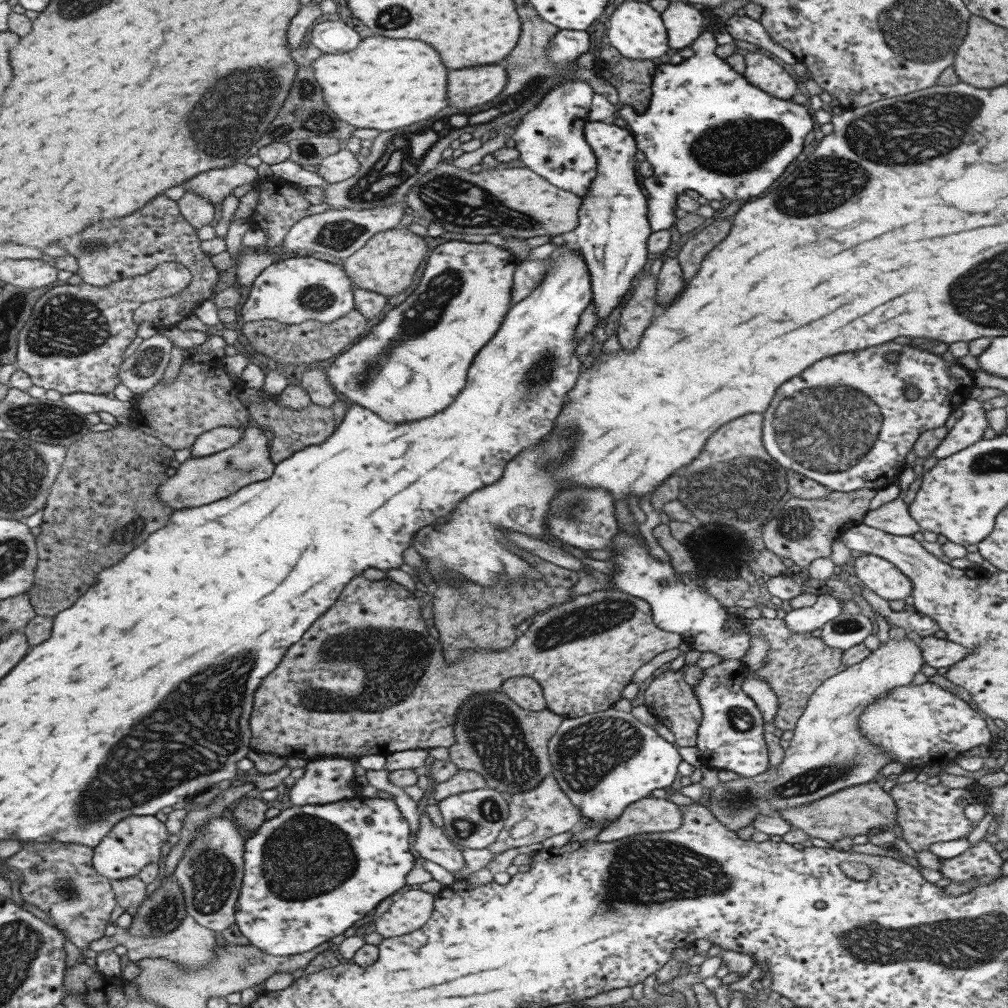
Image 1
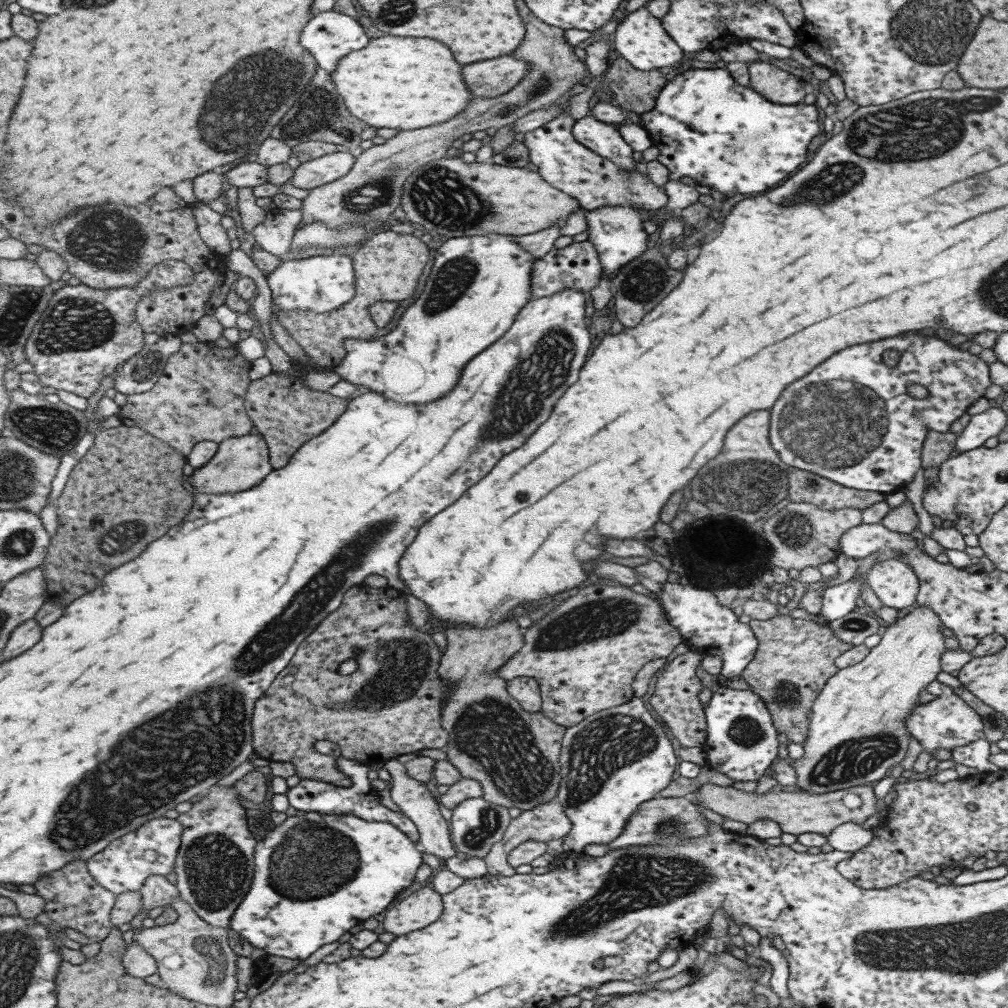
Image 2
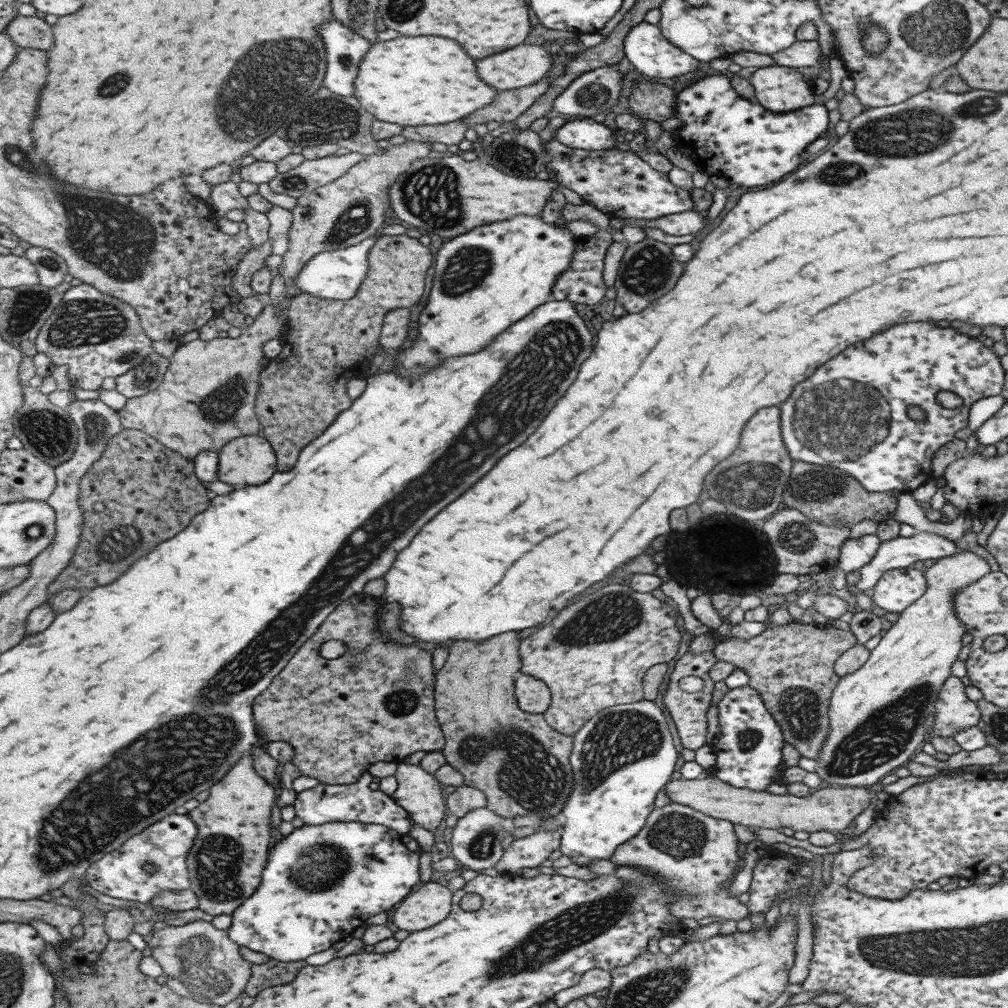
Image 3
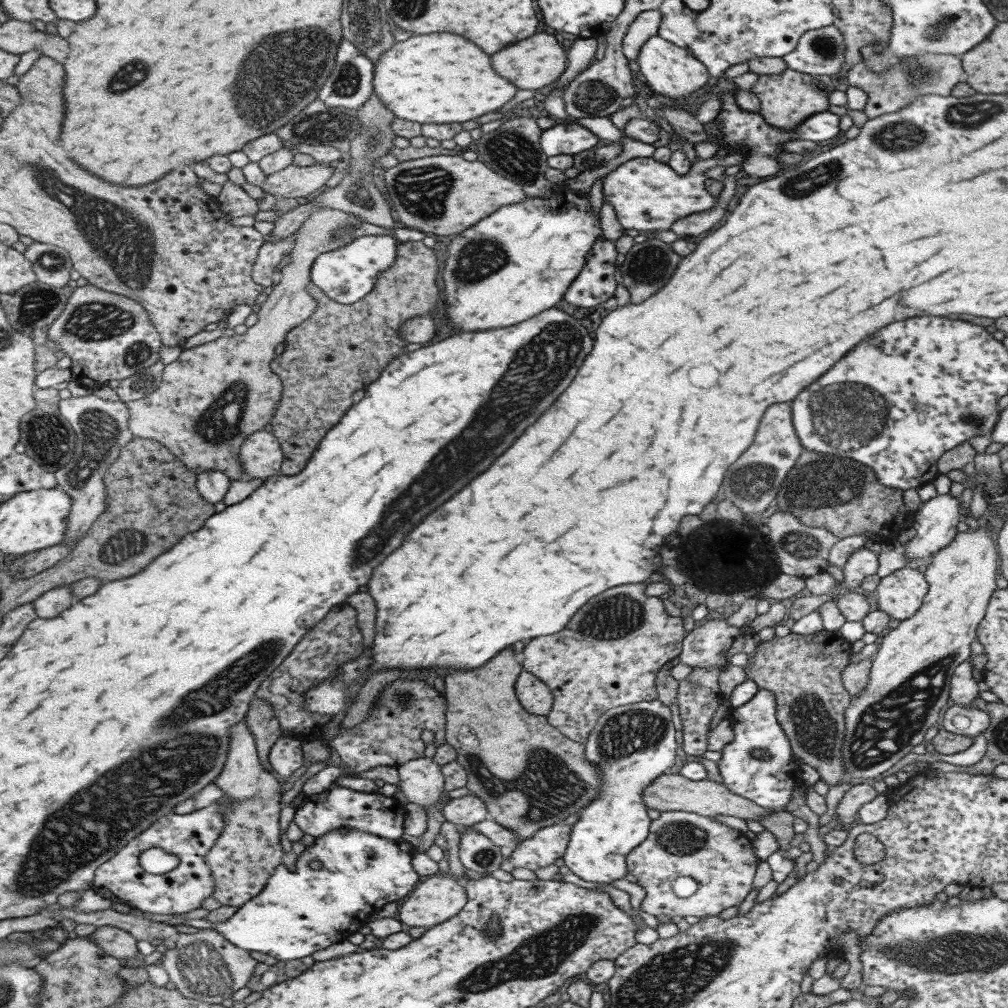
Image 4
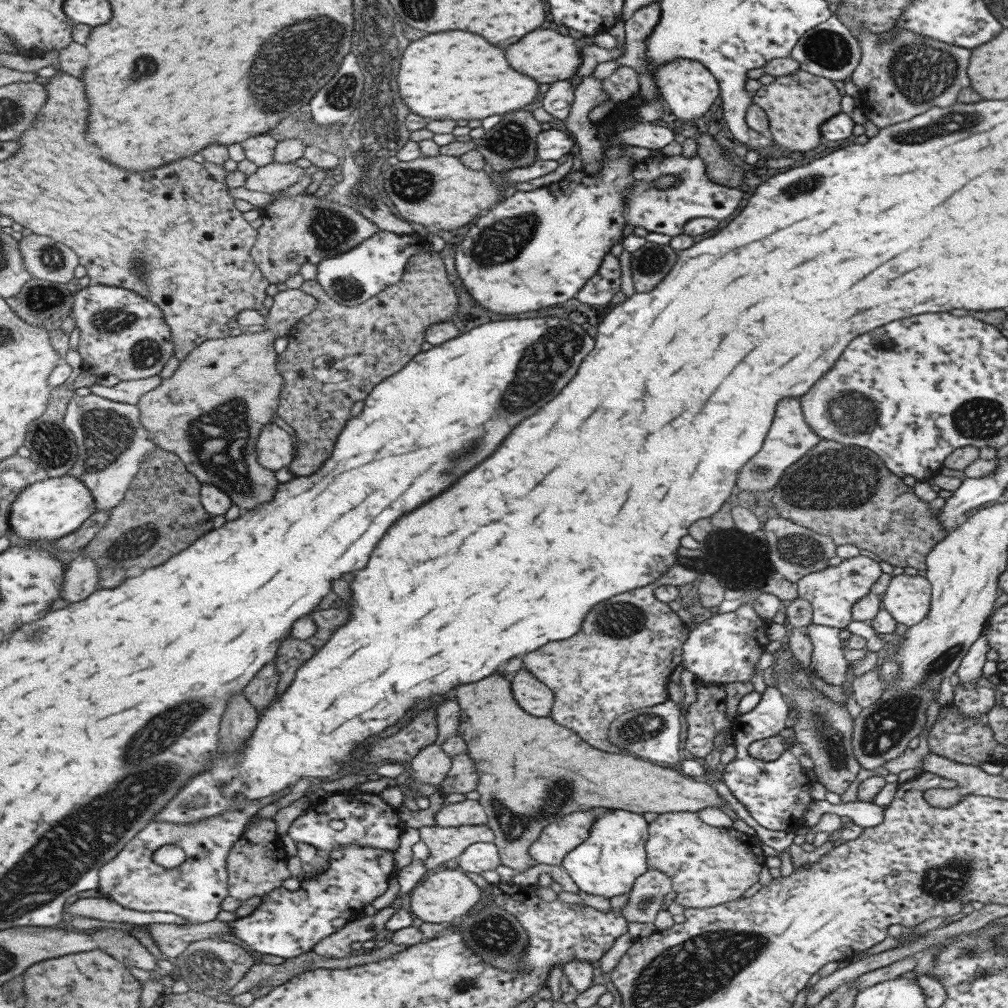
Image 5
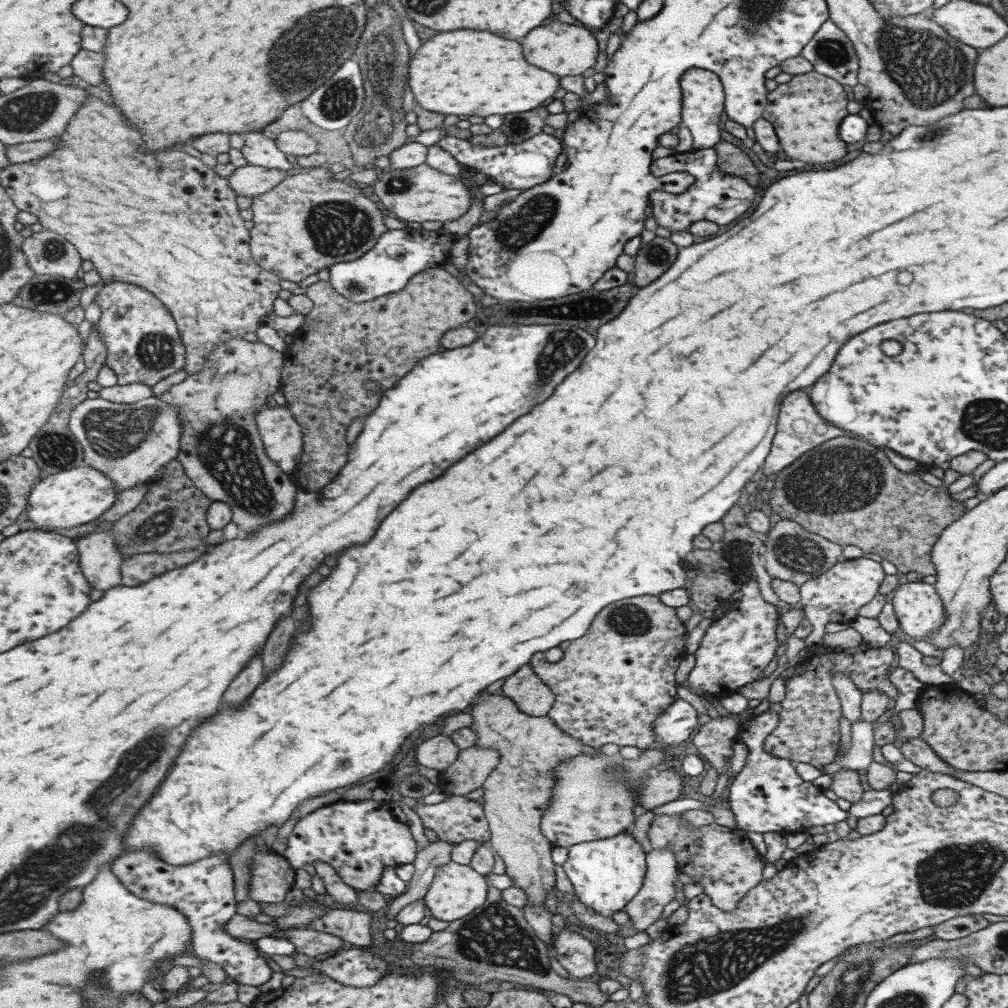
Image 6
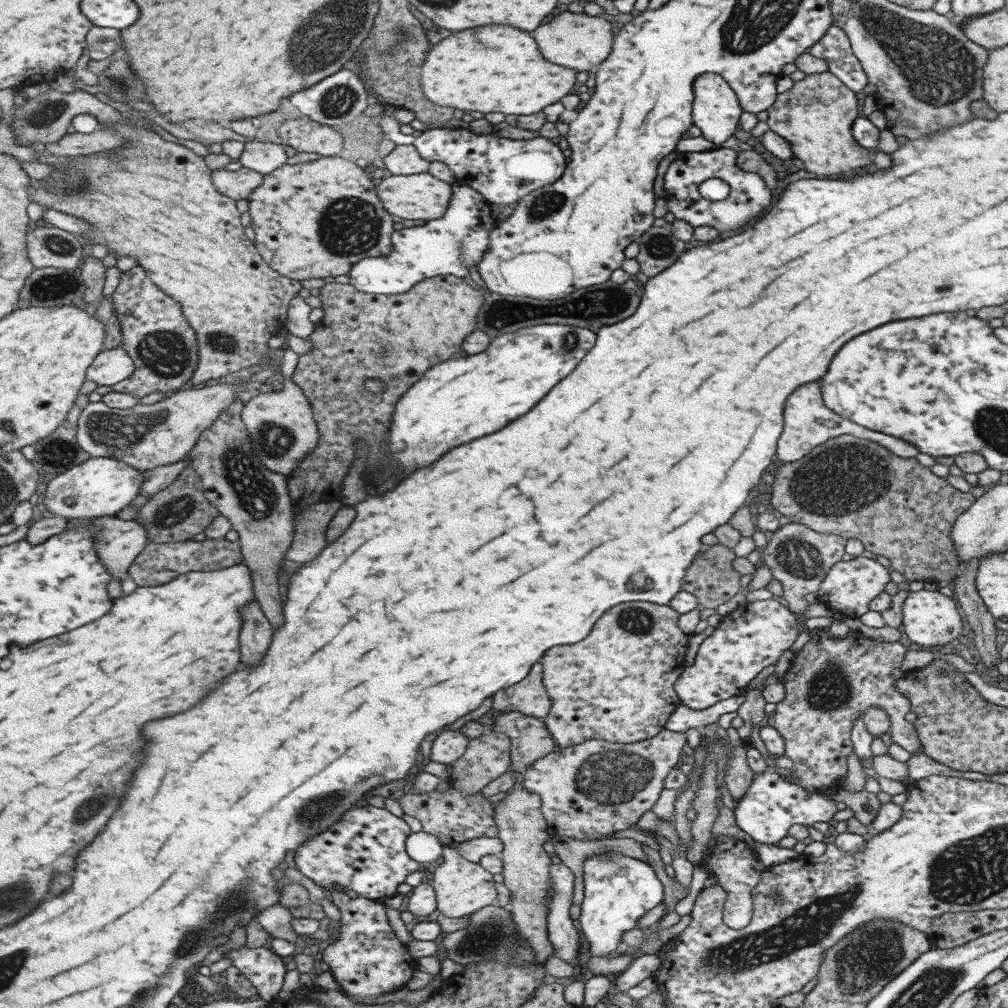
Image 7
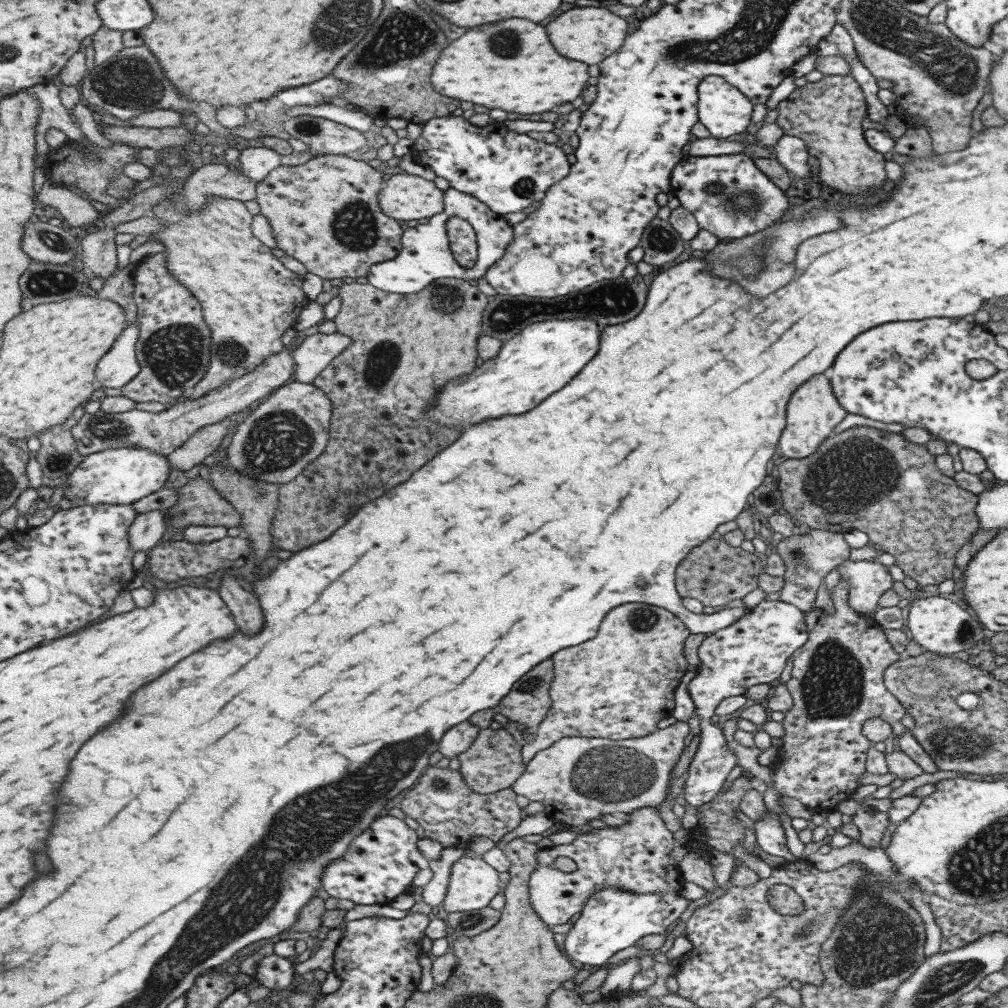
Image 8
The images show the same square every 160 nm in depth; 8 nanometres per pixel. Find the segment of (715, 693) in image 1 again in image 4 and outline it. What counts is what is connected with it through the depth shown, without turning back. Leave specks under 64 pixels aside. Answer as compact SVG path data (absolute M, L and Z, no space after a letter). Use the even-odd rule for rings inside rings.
M758 689L747 702L733 707L727 719L733 738L720 750L720 759L716 762L725 789L763 810L783 810L795 787L804 785L799 775L799 762L793 759L787 737L777 724L773 693ZM754 750L766 750L767 758L754 757Z

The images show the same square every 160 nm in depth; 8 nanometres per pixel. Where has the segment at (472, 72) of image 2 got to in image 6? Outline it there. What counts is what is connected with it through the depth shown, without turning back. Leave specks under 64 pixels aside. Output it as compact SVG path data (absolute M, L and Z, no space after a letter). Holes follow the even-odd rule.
M557 20L547 26L537 26L523 38L521 56L525 58L527 64L559 77L582 74L587 68L593 67L597 58L597 41L592 34L593 30L577 22L569 25Z

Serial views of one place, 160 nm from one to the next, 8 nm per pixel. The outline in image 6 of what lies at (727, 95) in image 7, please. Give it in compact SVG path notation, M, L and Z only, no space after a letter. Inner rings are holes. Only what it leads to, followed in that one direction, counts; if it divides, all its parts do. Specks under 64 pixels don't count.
M693 67L683 71L683 74L678 78L678 85L681 88L681 125L690 132L691 149L712 148L717 141L721 141L721 137L719 137L721 120L719 118L724 113L724 93L719 77L710 70Z

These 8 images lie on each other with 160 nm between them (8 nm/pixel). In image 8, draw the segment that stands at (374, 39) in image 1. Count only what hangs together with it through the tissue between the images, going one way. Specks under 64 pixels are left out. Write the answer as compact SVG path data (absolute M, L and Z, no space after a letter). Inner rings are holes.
M509 18L503 22L493 22L485 26L477 26L467 30L459 40L453 40L449 46L445 46L433 64L428 76L433 91L439 95L449 96L455 100L473 102L485 108L499 108L505 112L517 112L517 114L541 114L549 112L551 108L571 102L577 98L585 86L589 75L587 64L575 60L561 58L555 54L553 46L549 44L545 36L545 28L537 26L533 22L525 22L521 18Z

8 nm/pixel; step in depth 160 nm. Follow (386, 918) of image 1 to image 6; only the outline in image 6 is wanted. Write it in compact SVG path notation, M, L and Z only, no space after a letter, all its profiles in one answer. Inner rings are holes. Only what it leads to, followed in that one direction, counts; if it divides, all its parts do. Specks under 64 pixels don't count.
M450 860L447 864L435 869L432 881L422 896L423 903L431 917L443 922L451 922L465 917L482 906L487 896L487 887L484 875L475 872L469 865L457 864Z

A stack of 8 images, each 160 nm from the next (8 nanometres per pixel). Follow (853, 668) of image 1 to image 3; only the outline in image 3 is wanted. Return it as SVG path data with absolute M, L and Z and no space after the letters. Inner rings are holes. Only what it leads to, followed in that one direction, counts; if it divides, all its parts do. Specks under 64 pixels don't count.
M957 550L955 553L937 558L937 561L927 569L922 569L925 580L926 589L924 593L912 602L907 608L904 608L900 613L892 616L892 625L890 628L880 636L880 641L869 651L868 659L852 673L845 676L838 677L836 685L830 692L829 702L827 705L826 715L828 718L829 728L825 740L822 742L818 755L816 756L815 774L821 779L824 786L830 787L865 787L875 784L883 776L889 775L890 771L905 765L911 759L913 753L918 751L923 744L923 735L929 732L927 722L931 722L934 717L934 700L936 699L938 690L941 688L941 683L950 675L950 666L957 660L957 654L961 648L961 636L966 633L964 624L957 620L955 616L954 606L952 603L952 596L966 584L976 581L978 578L989 574L989 566L984 559L977 557L977 555L969 551Z

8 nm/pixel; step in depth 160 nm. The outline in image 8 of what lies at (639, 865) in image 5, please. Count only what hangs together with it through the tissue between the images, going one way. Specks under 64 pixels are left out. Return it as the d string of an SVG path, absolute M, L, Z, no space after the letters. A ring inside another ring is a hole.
M605 887L595 891L584 902L579 918L565 935L565 954L571 962L580 966L605 964L615 952L629 948L647 934L665 934L678 922L688 902L677 893L632 893L617 887Z

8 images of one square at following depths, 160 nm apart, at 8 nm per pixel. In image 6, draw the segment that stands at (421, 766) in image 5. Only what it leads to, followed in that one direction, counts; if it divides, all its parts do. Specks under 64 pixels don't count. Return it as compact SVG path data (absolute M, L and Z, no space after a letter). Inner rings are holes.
M438 734L417 745L414 757L417 765L441 772L455 760L458 752L449 736Z

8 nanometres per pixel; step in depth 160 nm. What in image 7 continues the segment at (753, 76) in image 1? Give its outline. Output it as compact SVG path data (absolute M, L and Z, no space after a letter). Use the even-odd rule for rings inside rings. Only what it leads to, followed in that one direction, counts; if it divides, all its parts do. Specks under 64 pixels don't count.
M825 70L793 81L789 90L777 93L773 104L766 112L768 130L782 136L789 143L792 156L801 160L807 172L813 172L817 177L837 178L837 174L855 175L871 170L872 153L859 146L850 133L852 122L860 114L859 103L857 104L855 93L848 90L836 76L833 76L833 73Z

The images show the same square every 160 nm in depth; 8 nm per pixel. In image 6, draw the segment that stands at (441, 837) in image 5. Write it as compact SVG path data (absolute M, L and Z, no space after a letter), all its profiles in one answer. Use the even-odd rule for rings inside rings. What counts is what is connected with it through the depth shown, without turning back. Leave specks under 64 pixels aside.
M435 840L416 851L412 862L414 873L407 881L405 892L393 897L393 902L388 904L385 910L387 920L393 919L401 908L422 898L432 881L435 869L450 861L450 852L453 847L455 847L453 842Z

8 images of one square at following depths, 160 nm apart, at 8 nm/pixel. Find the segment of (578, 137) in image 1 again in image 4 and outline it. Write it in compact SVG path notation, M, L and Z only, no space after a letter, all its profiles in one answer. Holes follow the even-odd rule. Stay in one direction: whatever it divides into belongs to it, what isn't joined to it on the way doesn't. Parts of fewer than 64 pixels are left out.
M719 148L709 159L697 159L690 169L681 176L667 163L659 163L651 157L636 157L619 164L614 170L603 175L601 180L602 198L613 208L616 218L628 233L669 230L678 218L689 216L716 205L718 196L711 196L703 189L703 172L716 166L717 159L729 154L729 150Z

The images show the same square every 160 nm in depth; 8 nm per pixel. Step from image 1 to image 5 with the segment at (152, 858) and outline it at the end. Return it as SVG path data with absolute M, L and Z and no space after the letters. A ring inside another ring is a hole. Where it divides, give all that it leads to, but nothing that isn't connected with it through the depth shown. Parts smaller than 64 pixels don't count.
M285 788L274 795L259 800L245 800L245 802L239 802L235 808L225 810L217 816L205 818L201 822L183 824L183 826L167 824L167 822L149 822L149 826L145 826L145 830L141 830L141 834L137 834L137 838L133 842L129 842L129 846L125 846L125 849L100 870L100 892L103 896L109 896L124 908L137 910L138 912L169 912L189 923L212 921L221 911L219 909L221 900L225 900L225 897L228 896L225 864L227 851L239 840L239 836L244 831L248 820L259 809L276 802L289 792L290 788ZM169 844L179 847L184 852L185 862L175 868L163 868L150 859L154 850Z

